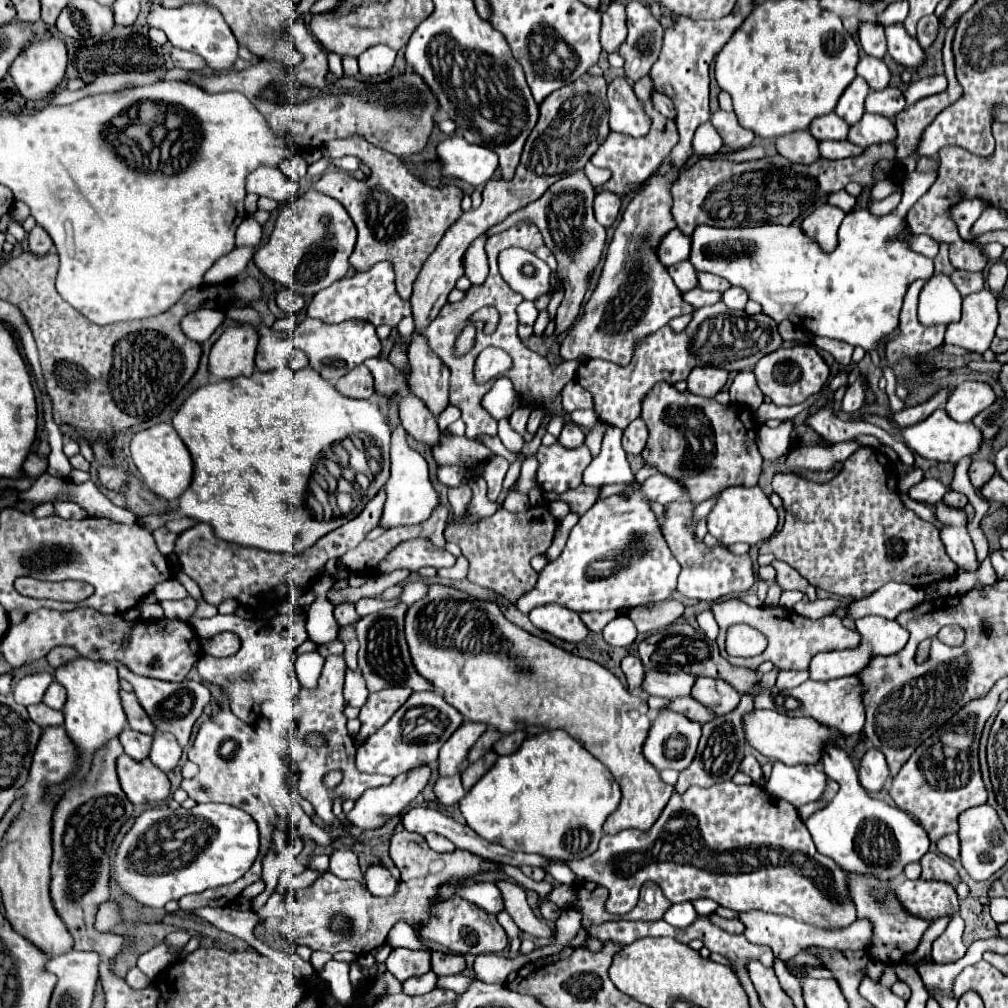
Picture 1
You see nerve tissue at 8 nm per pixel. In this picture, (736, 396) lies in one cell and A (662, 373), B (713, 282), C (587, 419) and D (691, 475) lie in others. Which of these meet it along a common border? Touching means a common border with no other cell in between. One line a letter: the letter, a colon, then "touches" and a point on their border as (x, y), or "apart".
A: touches (743, 370)
B: apart
C: apart
D: touches (743, 406)

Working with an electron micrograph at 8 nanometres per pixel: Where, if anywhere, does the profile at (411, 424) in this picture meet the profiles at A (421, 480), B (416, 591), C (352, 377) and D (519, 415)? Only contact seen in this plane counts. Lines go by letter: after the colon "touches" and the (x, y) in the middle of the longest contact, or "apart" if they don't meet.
A: touches (399, 417)
B: apart
C: apart
D: apart

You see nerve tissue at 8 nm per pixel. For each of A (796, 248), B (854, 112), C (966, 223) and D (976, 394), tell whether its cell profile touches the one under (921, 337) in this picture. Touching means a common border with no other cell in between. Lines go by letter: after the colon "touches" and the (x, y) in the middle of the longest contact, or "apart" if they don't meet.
A: touches (904, 297)
B: apart
C: apart
D: apart

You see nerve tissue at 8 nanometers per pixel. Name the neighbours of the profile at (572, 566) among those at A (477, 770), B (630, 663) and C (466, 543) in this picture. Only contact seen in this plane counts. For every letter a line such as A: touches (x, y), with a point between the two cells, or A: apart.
A: apart
B: apart
C: touches (528, 591)

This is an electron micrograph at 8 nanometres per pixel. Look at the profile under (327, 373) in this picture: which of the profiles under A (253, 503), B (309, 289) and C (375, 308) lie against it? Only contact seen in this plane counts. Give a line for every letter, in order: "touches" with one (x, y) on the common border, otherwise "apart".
A: touches (320, 375)
B: apart
C: touches (342, 321)

